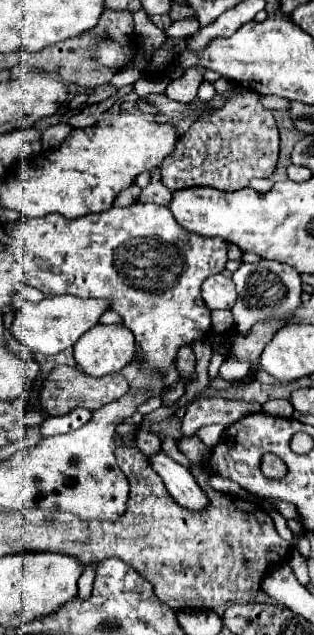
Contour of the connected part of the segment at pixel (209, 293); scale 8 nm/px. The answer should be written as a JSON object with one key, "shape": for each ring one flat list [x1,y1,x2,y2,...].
{"shape":[[221,273,213,275,213,277,207,277,203,287,201,287,201,297,211,311,215,311,215,309,233,309,233,305,237,301,235,283]]}

